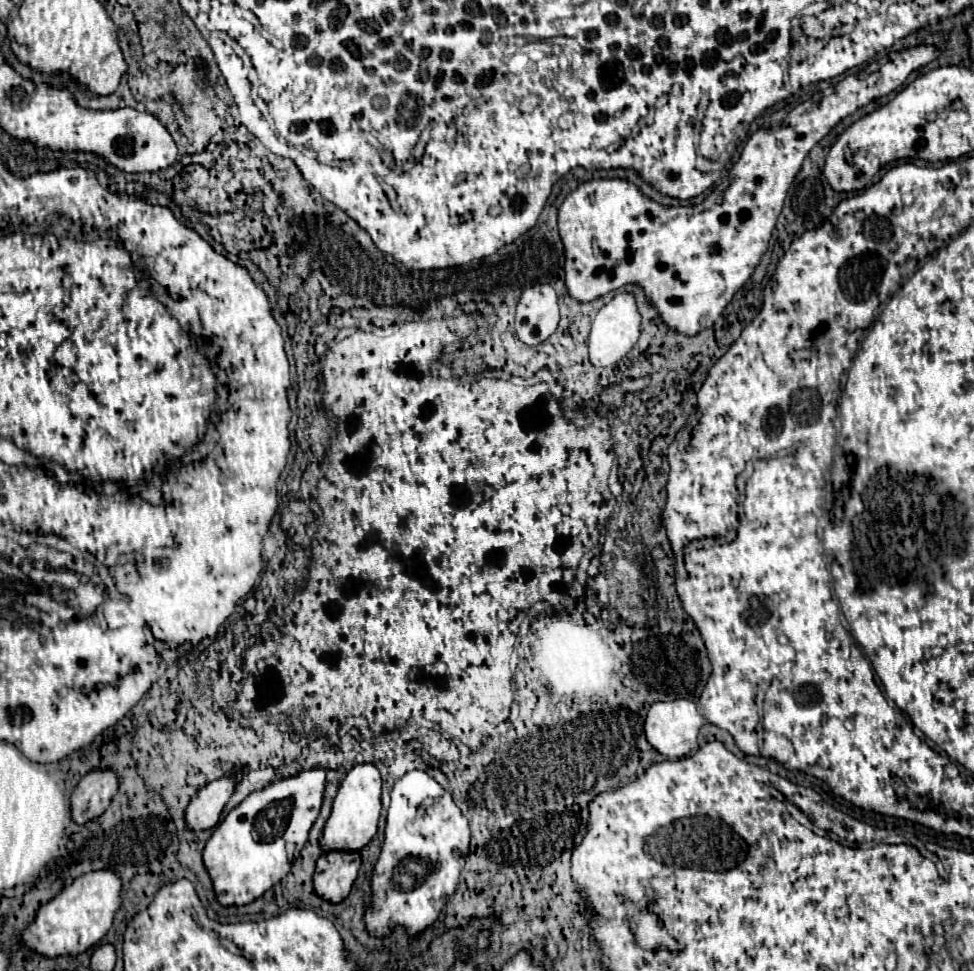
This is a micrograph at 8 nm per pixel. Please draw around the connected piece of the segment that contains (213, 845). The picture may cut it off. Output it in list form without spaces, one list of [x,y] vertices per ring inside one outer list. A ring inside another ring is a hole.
[[[311,768],[271,782],[263,790],[251,792],[215,828],[203,850],[203,862],[221,906],[249,904],[289,874],[293,860],[303,850],[309,830],[319,816],[325,794],[325,774],[325,768]],[[287,844],[293,844],[291,856]]]

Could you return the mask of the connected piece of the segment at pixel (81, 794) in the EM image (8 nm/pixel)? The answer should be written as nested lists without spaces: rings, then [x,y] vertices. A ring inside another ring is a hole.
[[[91,770],[87,772],[71,796],[71,814],[77,824],[85,824],[101,816],[111,798],[117,794],[119,776],[115,770]]]

